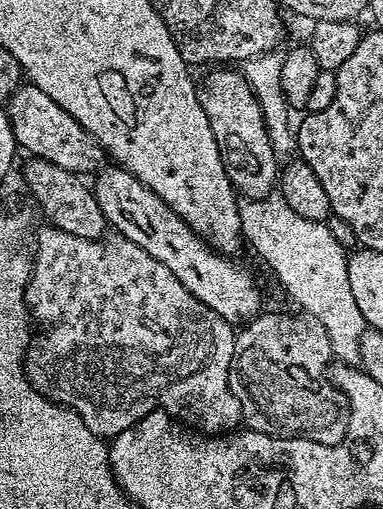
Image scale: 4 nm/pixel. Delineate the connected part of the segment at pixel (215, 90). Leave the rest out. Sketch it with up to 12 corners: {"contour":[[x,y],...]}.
{"contour":[[212,69],[198,87],[232,186],[278,187],[278,156],[248,78]]}

